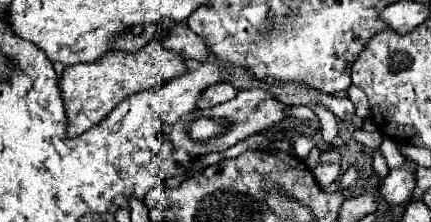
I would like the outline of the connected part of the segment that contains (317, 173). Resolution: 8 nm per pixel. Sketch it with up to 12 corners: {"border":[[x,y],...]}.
{"border":[[320,163],[314,177],[320,187],[336,181],[340,163]]}

